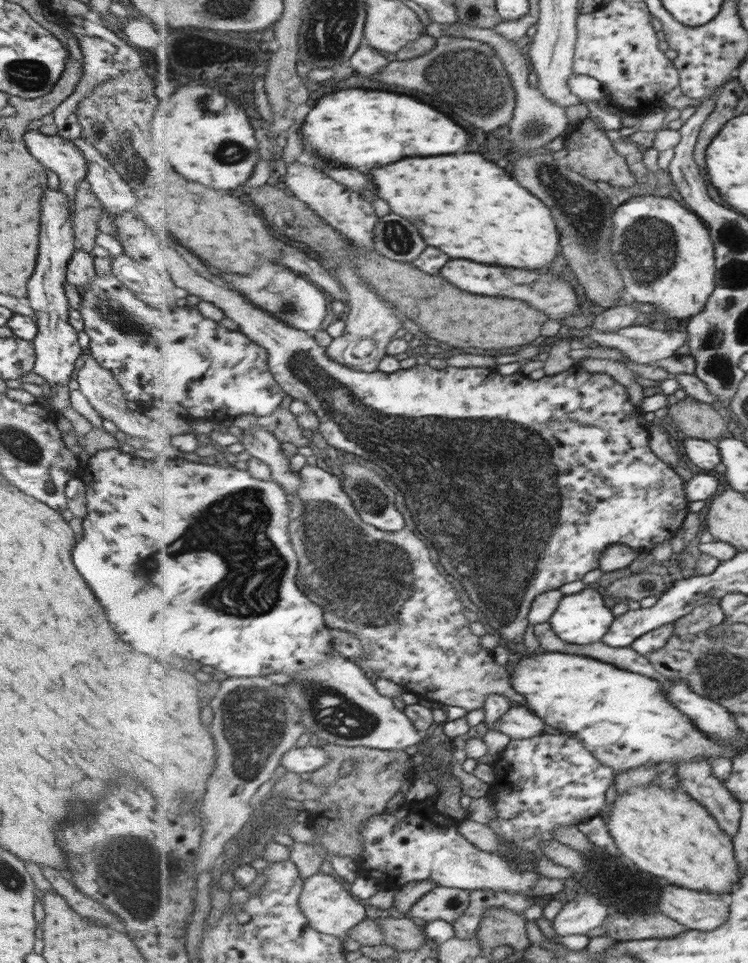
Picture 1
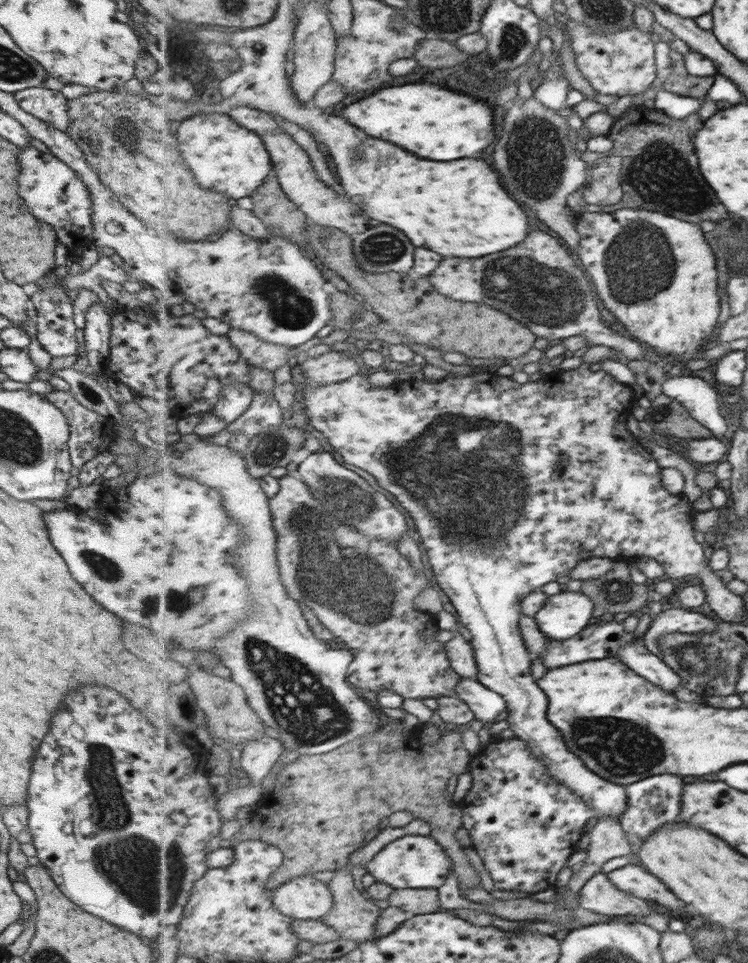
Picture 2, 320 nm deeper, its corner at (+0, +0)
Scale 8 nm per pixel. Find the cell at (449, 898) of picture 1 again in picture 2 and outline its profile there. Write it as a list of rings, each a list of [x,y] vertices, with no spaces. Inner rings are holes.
[[[395,889],[387,901],[389,907],[396,906],[417,915],[445,911],[439,907],[436,889]]]

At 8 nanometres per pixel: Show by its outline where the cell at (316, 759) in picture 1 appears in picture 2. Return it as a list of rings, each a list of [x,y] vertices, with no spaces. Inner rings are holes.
[[[271,737],[245,741],[240,748],[240,764],[254,784],[260,784],[271,772],[285,749],[280,739]]]

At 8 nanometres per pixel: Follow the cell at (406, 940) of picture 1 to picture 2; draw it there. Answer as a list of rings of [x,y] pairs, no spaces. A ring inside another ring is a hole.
[[[350,866],[337,870],[337,875],[330,881],[330,889],[333,892],[335,906],[330,913],[323,918],[323,922],[336,929],[340,933],[340,938],[364,943],[373,941],[376,938],[376,927],[381,918],[382,909],[377,906],[375,900],[367,900],[353,884],[353,874]]]

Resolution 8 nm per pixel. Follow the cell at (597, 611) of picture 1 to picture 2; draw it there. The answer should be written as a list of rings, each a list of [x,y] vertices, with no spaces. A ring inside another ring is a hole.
[[[561,592],[551,596],[534,616],[543,634],[567,640],[583,632],[594,617],[594,600],[581,592]]]

